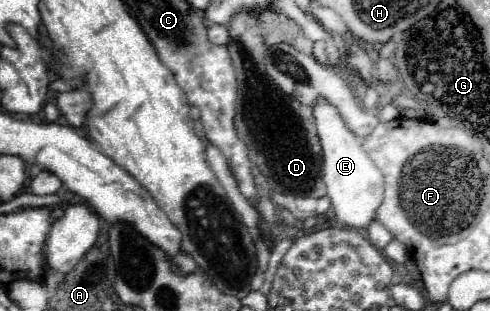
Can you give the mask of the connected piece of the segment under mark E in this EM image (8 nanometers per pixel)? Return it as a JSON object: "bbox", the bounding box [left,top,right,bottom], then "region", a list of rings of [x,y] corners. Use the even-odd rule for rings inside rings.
{"bbox":[313,99,383,229],"region":[[[319,99],[313,107],[313,115],[317,123],[317,135],[323,145],[323,181],[327,185],[327,197],[331,199],[335,219],[345,227],[367,229],[375,221],[377,209],[383,201],[383,173],[361,149],[361,139],[347,129],[331,103]]]}

